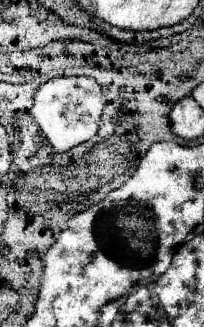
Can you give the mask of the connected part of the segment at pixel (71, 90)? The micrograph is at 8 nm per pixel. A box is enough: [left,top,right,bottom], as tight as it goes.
[30,76,106,152]

